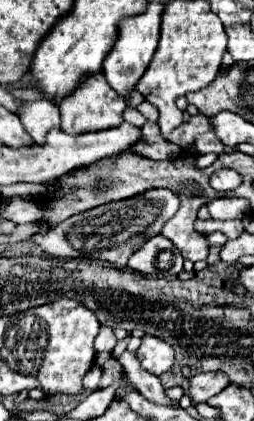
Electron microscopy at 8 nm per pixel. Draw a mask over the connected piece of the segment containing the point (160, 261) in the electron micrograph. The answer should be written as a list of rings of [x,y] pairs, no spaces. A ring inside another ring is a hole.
[[[153,236],[129,258],[129,268],[151,278],[177,276],[183,270],[183,258],[165,236]]]

